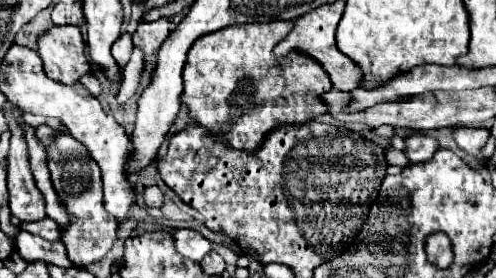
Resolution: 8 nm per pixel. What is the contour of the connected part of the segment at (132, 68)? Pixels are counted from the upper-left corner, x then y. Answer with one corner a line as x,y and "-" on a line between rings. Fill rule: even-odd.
134,49
132,59
128,61
128,65
124,67
124,83
120,87
117,94
118,103
123,106
128,99
134,97
138,85
140,85
140,77
142,77
142,69
144,69
144,57
138,53
138,49

